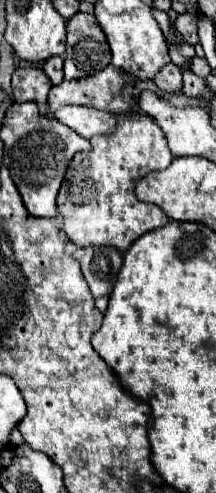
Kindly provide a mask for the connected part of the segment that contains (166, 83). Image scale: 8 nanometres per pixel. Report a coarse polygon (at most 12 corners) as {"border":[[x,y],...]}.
{"border":[[177,65],[163,67],[153,79],[167,93],[181,93],[183,73]]}

